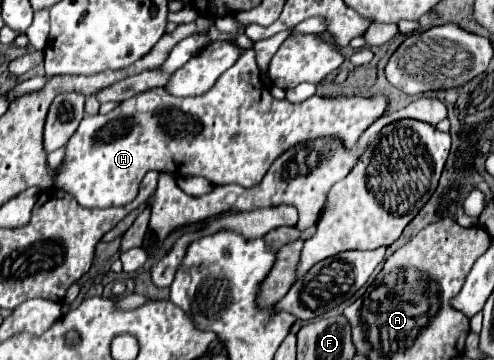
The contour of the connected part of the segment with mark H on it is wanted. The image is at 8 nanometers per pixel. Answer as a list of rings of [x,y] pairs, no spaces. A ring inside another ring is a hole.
[[[243,50],[243,52],[241,52],[241,58],[239,58],[229,70],[225,70],[225,72],[221,74],[221,78],[215,82],[215,86],[213,86],[209,92],[205,92],[203,96],[195,96],[195,98],[175,98],[175,96],[167,94],[163,88],[151,88],[151,90],[147,90],[147,92],[141,94],[141,96],[133,96],[133,98],[121,102],[113,112],[109,112],[109,114],[105,114],[105,116],[101,116],[101,114],[99,114],[99,116],[85,116],[85,118],[81,120],[79,128],[75,130],[75,134],[73,134],[73,136],[69,138],[69,142],[65,144],[65,158],[63,158],[63,164],[61,164],[59,172],[57,172],[57,176],[55,176],[55,188],[69,192],[69,194],[71,194],[75,200],[79,200],[79,204],[83,204],[85,208],[111,208],[111,206],[125,206],[125,204],[129,204],[129,202],[137,196],[139,184],[141,184],[143,176],[145,176],[149,170],[165,172],[165,174],[171,174],[171,176],[175,176],[175,178],[203,176],[203,178],[207,178],[207,180],[209,180],[211,184],[215,184],[215,186],[219,186],[219,184],[241,184],[241,186],[249,188],[249,186],[259,184],[261,178],[265,176],[265,172],[269,170],[269,166],[273,164],[273,160],[279,158],[285,150],[293,148],[295,144],[329,136],[329,138],[337,138],[337,140],[343,144],[345,150],[355,148],[357,138],[361,136],[361,132],[363,132],[373,120],[377,120],[377,118],[383,114],[385,106],[387,106],[387,98],[383,98],[383,96],[379,96],[379,98],[357,98],[357,96],[351,96],[351,98],[343,98],[343,96],[341,96],[341,98],[319,98],[319,96],[311,96],[311,98],[307,98],[305,102],[299,102],[299,104],[291,104],[291,102],[287,102],[287,100],[275,100],[275,98],[269,94],[269,90],[263,88],[263,84],[261,84],[261,80],[259,80],[259,68],[257,68],[257,64],[255,64],[255,52],[253,52],[253,50]]]

